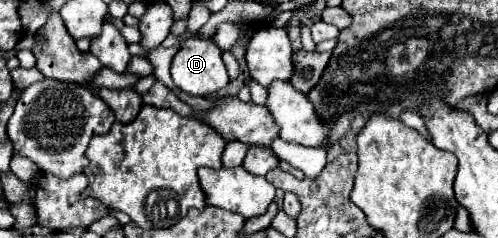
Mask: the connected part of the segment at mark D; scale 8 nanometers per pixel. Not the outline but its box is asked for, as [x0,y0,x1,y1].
[170,37,230,97]

